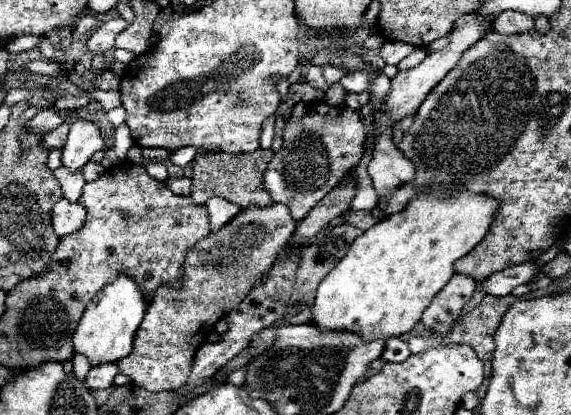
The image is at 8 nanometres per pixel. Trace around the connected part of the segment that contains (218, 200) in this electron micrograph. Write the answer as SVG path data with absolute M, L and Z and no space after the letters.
M210 197L206 201L206 209L210 213L212 231L218 231L224 223L228 223L228 219L232 219L240 211L236 203L230 203L228 199L222 199L222 197Z

